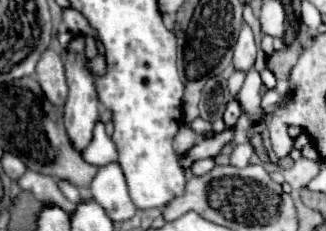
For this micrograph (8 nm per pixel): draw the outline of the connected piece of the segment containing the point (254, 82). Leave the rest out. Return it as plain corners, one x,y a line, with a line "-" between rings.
252,68
252,70
246,72
244,84
242,84
240,92
234,96
234,100
240,102
240,108
242,108
242,112
248,116
250,124
258,122
258,120
264,116
264,110
262,110
262,106
260,106
262,88
264,88
262,78
260,78
260,74

